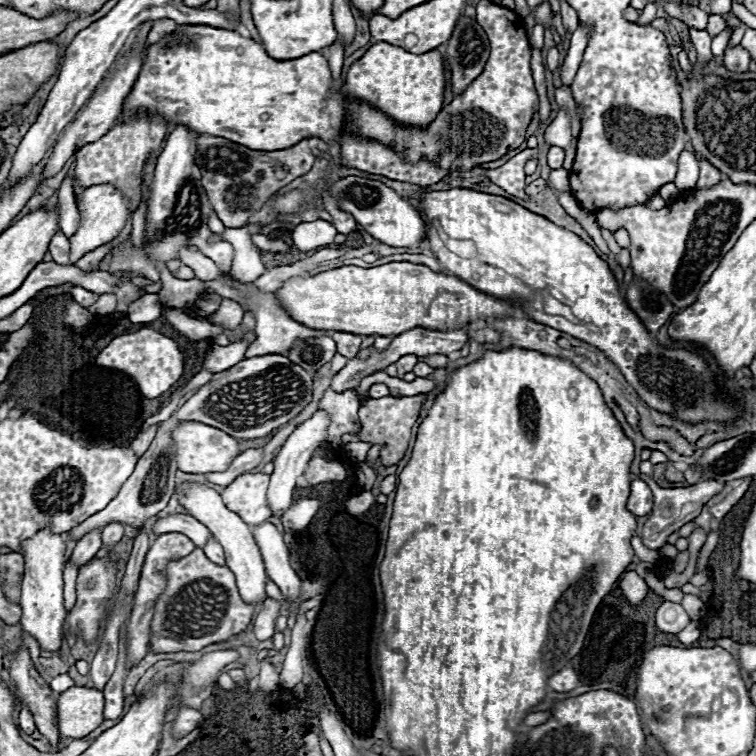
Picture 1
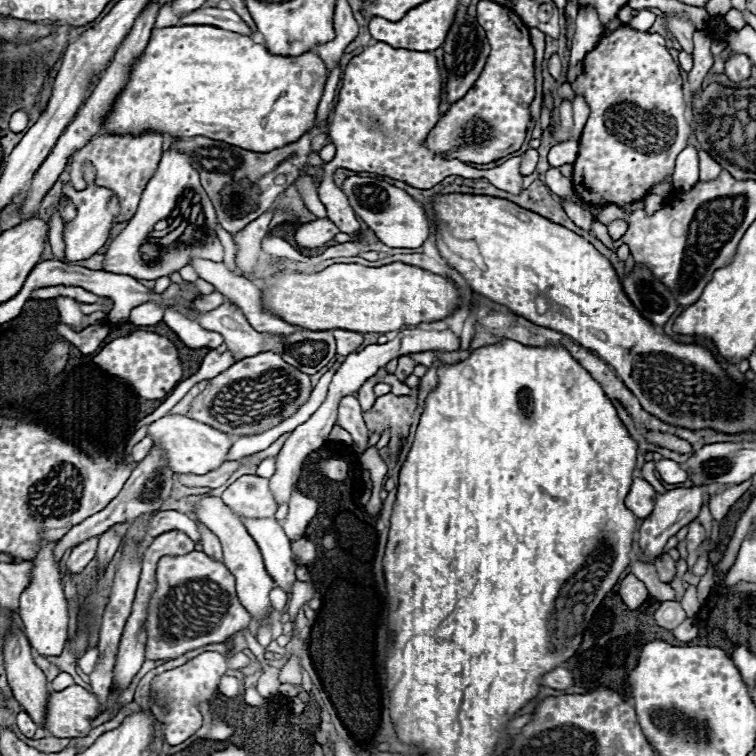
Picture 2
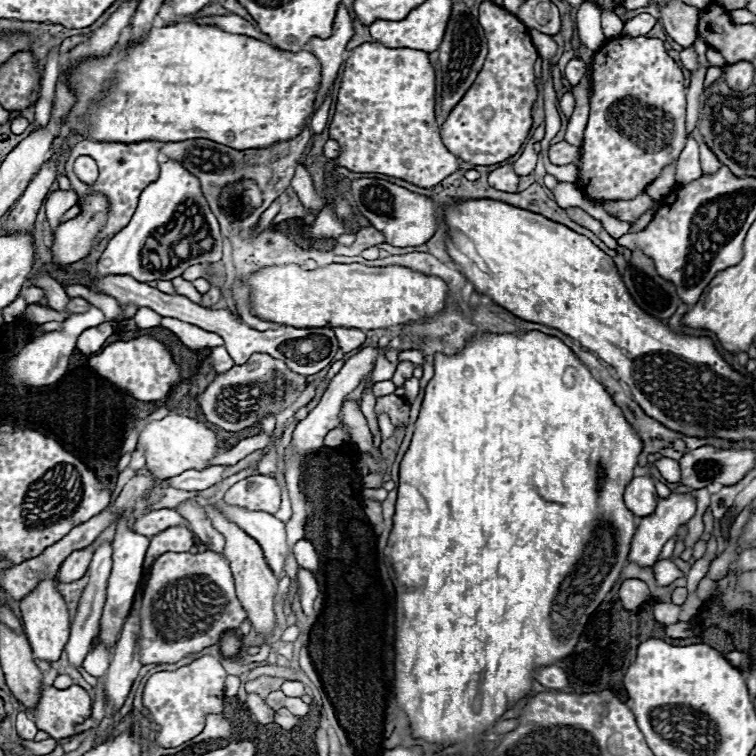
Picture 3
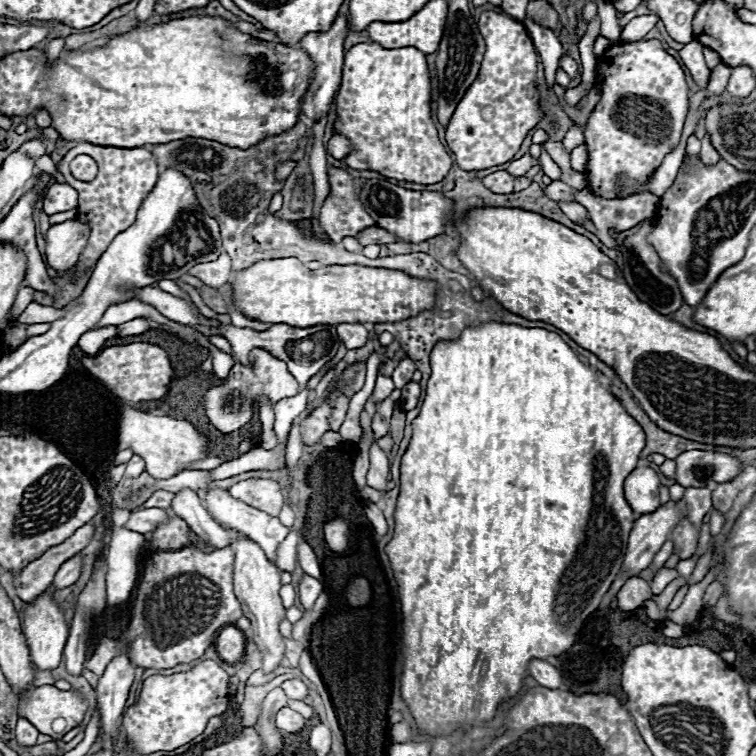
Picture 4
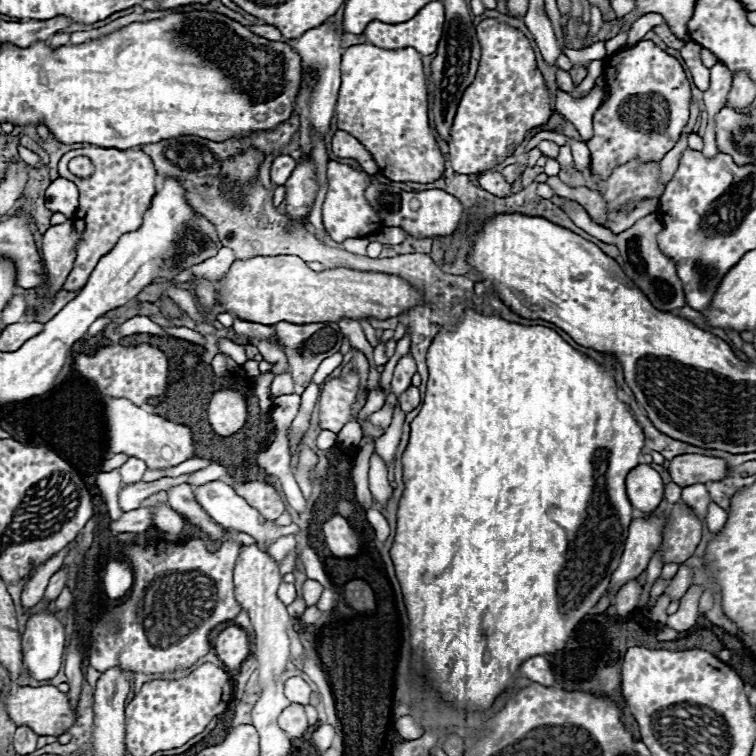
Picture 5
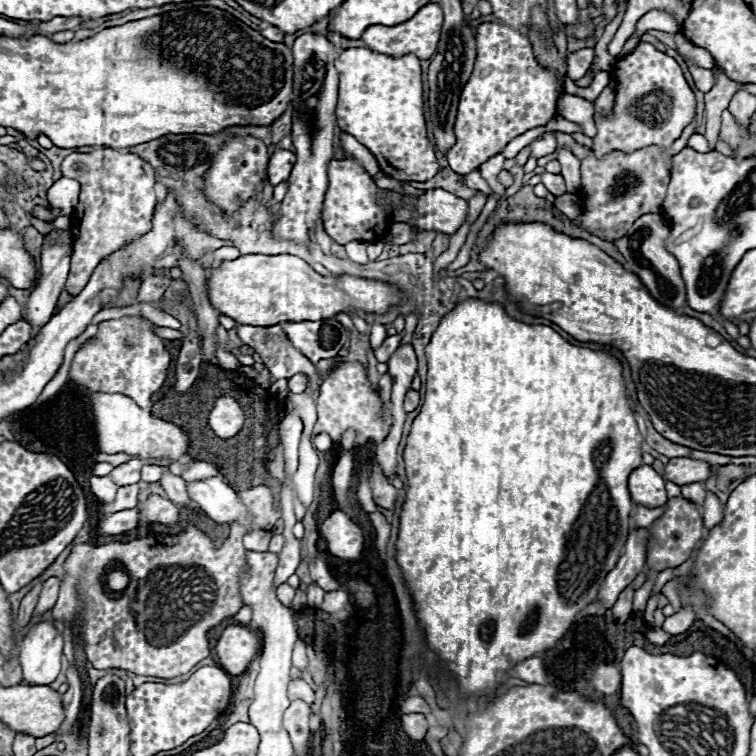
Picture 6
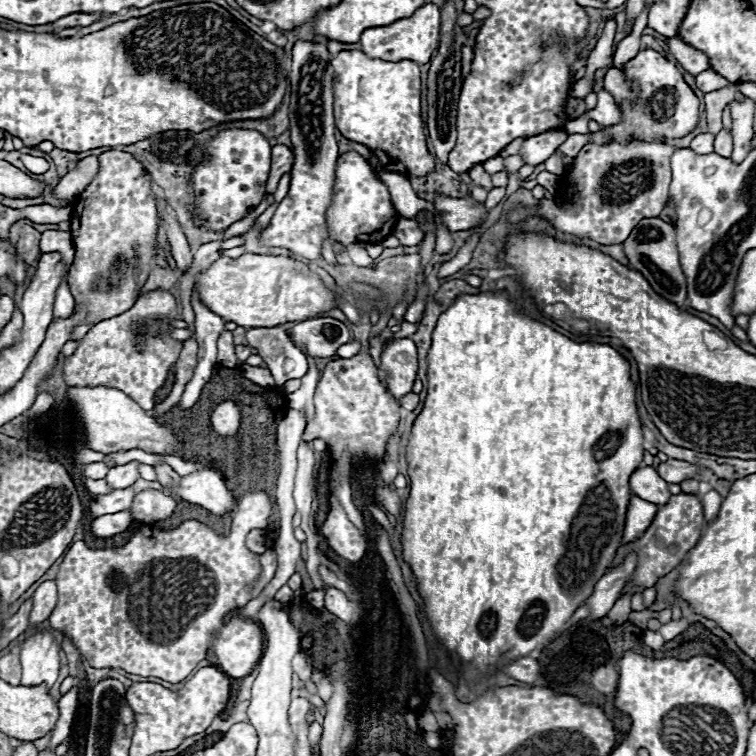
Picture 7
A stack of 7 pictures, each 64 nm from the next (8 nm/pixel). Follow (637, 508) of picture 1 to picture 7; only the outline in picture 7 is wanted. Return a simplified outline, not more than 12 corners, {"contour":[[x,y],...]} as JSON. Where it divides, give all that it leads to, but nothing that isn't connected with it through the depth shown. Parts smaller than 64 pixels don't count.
{"contour":[[652,466],[630,476],[630,488],[642,500],[668,504],[668,484]]}

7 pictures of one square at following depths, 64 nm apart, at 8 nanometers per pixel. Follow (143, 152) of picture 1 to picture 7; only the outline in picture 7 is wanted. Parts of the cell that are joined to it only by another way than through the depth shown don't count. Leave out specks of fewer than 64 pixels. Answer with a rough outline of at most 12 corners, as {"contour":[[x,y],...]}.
{"contour":[[100,154],[72,212],[84,324],[132,308],[152,272],[152,180]]}

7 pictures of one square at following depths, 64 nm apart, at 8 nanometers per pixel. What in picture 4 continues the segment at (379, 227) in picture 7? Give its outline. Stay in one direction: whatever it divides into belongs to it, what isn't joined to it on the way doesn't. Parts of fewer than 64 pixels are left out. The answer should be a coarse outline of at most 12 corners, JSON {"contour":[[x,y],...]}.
{"contour":[[330,166],[320,228],[338,244],[376,226],[344,168]]}

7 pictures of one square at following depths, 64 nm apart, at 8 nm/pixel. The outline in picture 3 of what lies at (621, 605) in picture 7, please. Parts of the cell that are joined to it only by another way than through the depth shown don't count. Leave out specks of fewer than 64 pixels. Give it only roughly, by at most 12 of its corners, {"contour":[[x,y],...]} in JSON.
{"contour":[[626,580],[620,602],[626,610],[636,610],[652,598],[646,582]]}

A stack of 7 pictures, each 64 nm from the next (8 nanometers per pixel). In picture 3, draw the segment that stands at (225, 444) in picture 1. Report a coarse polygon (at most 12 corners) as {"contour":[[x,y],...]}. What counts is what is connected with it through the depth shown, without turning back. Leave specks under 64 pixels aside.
{"contour":[[186,416],[144,422],[136,446],[160,480],[204,470],[216,434]]}

